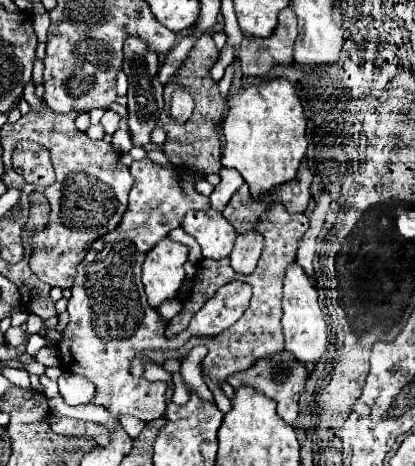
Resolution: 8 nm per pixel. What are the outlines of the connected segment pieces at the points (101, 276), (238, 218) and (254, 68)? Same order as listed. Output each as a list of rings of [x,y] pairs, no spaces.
[[[143,159],[143,161],[133,161],[131,165],[131,175],[135,177],[135,187],[129,193],[129,207],[123,215],[121,225],[99,237],[91,249],[87,251],[85,259],[81,261],[77,275],[75,275],[75,283],[71,287],[71,299],[67,303],[67,313],[69,313],[69,323],[63,329],[63,339],[57,343],[57,351],[59,351],[59,359],[61,359],[61,367],[63,371],[69,371],[73,375],[81,375],[85,379],[89,379],[95,385],[95,405],[105,407],[113,417],[121,417],[121,415],[135,415],[141,419],[159,419],[165,413],[165,391],[167,385],[165,383],[151,383],[143,377],[133,377],[129,373],[129,365],[133,357],[141,357],[147,349],[177,349],[183,343],[187,343],[189,337],[193,335],[201,335],[201,337],[213,337],[221,331],[225,331],[229,325],[233,325],[247,309],[249,301],[251,301],[251,285],[243,283],[243,281],[231,281],[227,285],[223,285],[193,317],[189,323],[189,329],[185,329],[179,337],[175,339],[167,339],[165,327],[167,321],[161,319],[161,315],[157,313],[157,309],[151,309],[151,305],[147,303],[145,297],[145,289],[141,283],[141,265],[145,261],[147,251],[151,249],[151,245],[155,245],[159,239],[167,237],[171,229],[177,229],[183,221],[183,215],[191,209],[209,209],[209,197],[201,195],[195,191],[195,183],[189,179],[183,179],[177,171],[167,169],[151,159]]]
[[[245,183],[231,197],[223,215],[235,227],[237,233],[245,233],[245,231],[255,229],[257,217],[263,215],[267,211],[267,207],[269,207],[269,197],[261,197],[259,201],[255,201],[247,189],[247,183]]]
[[[291,7],[279,15],[275,33],[267,39],[245,37],[239,47],[241,71],[245,75],[265,75],[275,65],[289,65],[293,61],[293,45],[297,39],[297,21]]]

